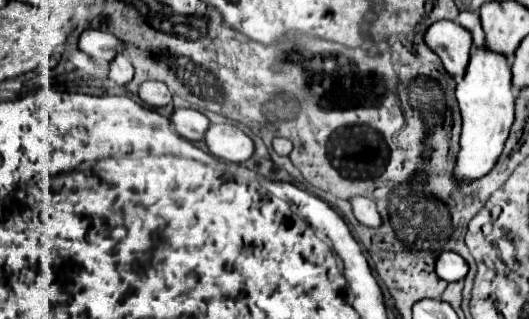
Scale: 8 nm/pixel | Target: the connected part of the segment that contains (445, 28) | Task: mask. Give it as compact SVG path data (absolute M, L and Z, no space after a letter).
M434 22L424 36L426 44L440 56L446 72L450 76L462 78L468 64L468 52L472 48L472 38L466 28L456 22Z

